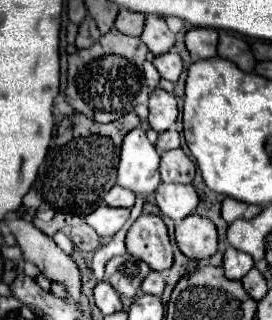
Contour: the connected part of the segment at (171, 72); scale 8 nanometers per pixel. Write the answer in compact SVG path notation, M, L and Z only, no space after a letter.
M167 52L167 54L155 56L153 66L159 70L161 78L171 80L171 82L177 82L177 78L183 70L183 62L181 62L181 56L177 52Z

